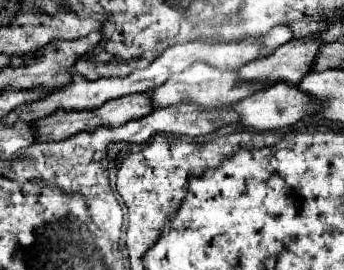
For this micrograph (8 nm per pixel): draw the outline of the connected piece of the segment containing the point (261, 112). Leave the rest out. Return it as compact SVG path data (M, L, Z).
M271 86L271 90L259 90L235 104L231 108L239 116L239 124L245 128L255 128L259 132L265 130L275 130L275 128L285 128L289 124L295 124L307 114L313 114L317 110L317 102L309 98L307 94L301 94L297 86Z

